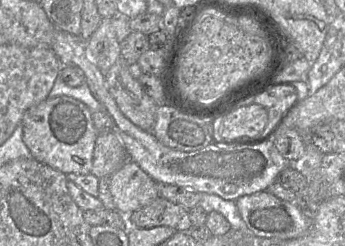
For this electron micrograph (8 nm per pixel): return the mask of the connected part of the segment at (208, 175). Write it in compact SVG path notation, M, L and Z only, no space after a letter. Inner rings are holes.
M56 29L50 49L54 52L61 66L79 67L85 76L90 91L100 103L112 124L112 132L123 144L128 159L135 162L159 184L170 184L199 193L216 194L225 200L236 201L239 197L266 190L278 180L279 174L292 162L285 158L275 147L273 141L253 145L237 145L227 141L216 142L195 151L180 151L161 143L152 131L145 131L128 120L118 108L110 94L105 73L90 59L85 41L79 36Z

